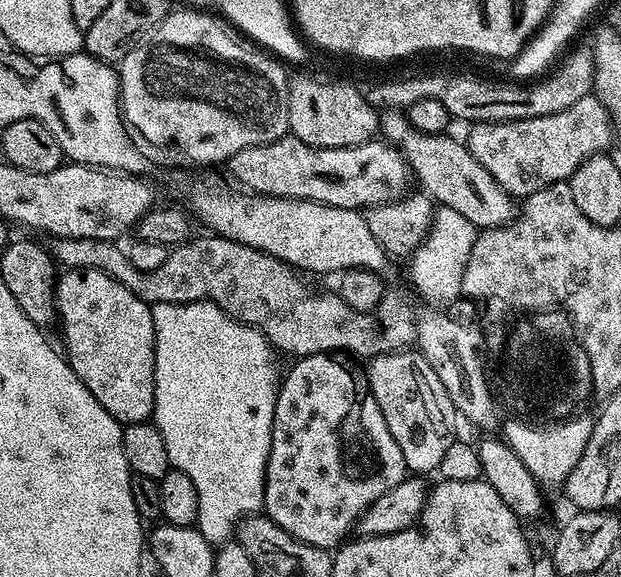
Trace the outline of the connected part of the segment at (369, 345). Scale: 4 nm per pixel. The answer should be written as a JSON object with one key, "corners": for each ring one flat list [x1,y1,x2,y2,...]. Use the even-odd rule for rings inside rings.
{"corners":[[207,236,208,238,196,238,181,242,179,246,169,249,166,260,154,272,142,272,130,264,127,253,119,250,116,242,106,240,90,240,89,238,62,238,53,241,50,253,61,267,69,270,97,270,106,272,114,280,118,280,134,296,138,296,143,302,155,304,158,302,212,302,222,312,230,317,261,330,264,337,272,343,277,351,285,350,296,358,305,358,311,354,335,355,339,352,344,356,355,356,357,359,371,360,378,354,389,354,395,350,409,349,416,341,417,307,412,307,412,302,404,298,400,290,385,289,378,308,374,308,370,314,366,312,354,312,334,292,328,294,312,294,312,290,299,278,297,271,287,262,280,262,273,254,262,252,258,248,250,248,241,242,235,242,229,238,219,236]]}

